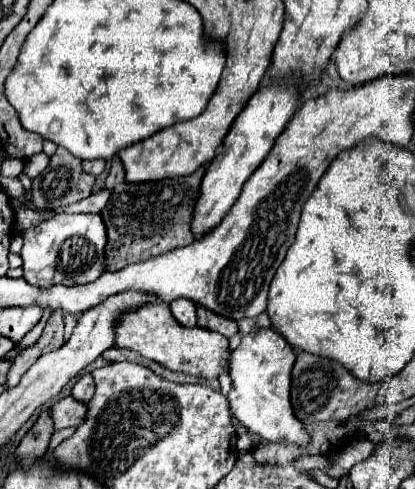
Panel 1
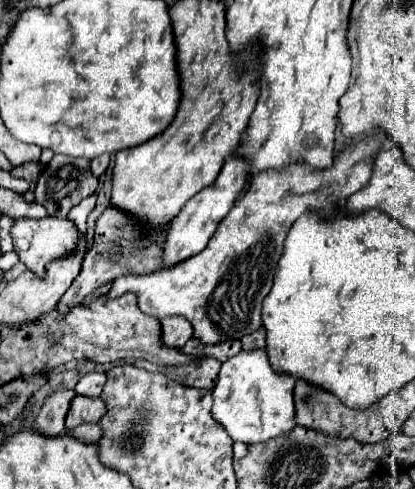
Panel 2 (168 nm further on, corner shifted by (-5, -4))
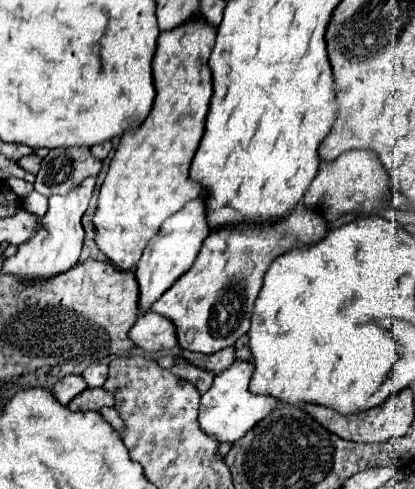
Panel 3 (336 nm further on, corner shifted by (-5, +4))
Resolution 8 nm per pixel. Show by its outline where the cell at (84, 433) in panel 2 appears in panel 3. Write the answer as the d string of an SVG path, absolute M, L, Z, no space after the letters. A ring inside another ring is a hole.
M103 408L101 414L103 414L105 422L109 422L117 432L125 430L125 424L123 424L123 420L121 420L121 416L119 416L119 412L115 408Z

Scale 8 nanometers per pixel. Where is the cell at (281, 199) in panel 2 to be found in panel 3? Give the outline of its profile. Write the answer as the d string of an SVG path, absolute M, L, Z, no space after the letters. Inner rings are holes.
M297 204L297 208L283 220L271 224L271 226L245 226L245 228L221 228L209 234L195 258L195 264L189 272L185 272L153 306L151 310L165 316L173 322L177 332L177 342L183 350L201 352L201 354L213 354L221 348L233 346L239 336L243 336L249 330L249 318L253 310L253 302L263 286L263 274L267 272L269 264L279 256L285 254L297 246L311 246L325 238L327 228L325 220L317 214L305 208L303 204Z

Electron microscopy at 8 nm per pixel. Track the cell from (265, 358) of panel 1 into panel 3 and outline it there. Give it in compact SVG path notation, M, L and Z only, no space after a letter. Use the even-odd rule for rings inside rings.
M235 362L229 370L221 372L215 376L213 386L209 392L201 396L201 406L199 406L199 426L205 434L215 436L219 444L225 442L235 442L241 436L245 436L259 420L269 416L273 408L279 404L279 400L271 396L257 396L249 392L249 380L253 374L253 364L251 362Z

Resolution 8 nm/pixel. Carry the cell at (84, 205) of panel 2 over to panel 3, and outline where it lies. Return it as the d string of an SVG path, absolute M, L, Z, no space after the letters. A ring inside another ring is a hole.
M89 176L67 196L51 196L49 198L49 210L39 220L37 234L33 238L29 238L29 242L21 244L15 256L5 260L1 272L9 272L9 274L19 276L25 282L33 282L39 278L57 276L57 274L73 268L73 264L79 262L83 236L85 236L83 226L81 226L81 216L87 210L93 188L95 188L95 176Z

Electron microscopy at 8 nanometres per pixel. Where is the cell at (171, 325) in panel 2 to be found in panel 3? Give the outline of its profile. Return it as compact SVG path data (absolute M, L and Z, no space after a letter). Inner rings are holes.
M147 312L145 316L141 316L129 330L129 338L137 348L145 352L163 352L177 346L175 326L171 324L171 320L157 316L155 312Z

